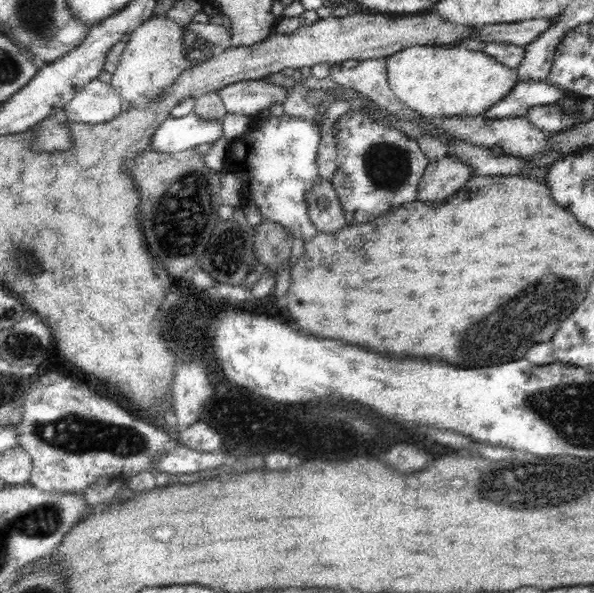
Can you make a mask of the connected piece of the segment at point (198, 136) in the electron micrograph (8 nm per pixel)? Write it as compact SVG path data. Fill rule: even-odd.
M194 113L186 117L168 117L151 138L151 150L175 155L224 136L222 120L202 120Z

